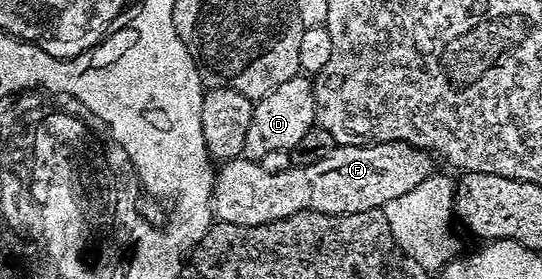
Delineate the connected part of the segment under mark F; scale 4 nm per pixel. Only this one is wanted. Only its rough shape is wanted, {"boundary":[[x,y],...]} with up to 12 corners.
{"boundary":[[405,141],[338,145],[278,174],[248,159],[213,179],[217,221],[362,213],[419,187]]}

